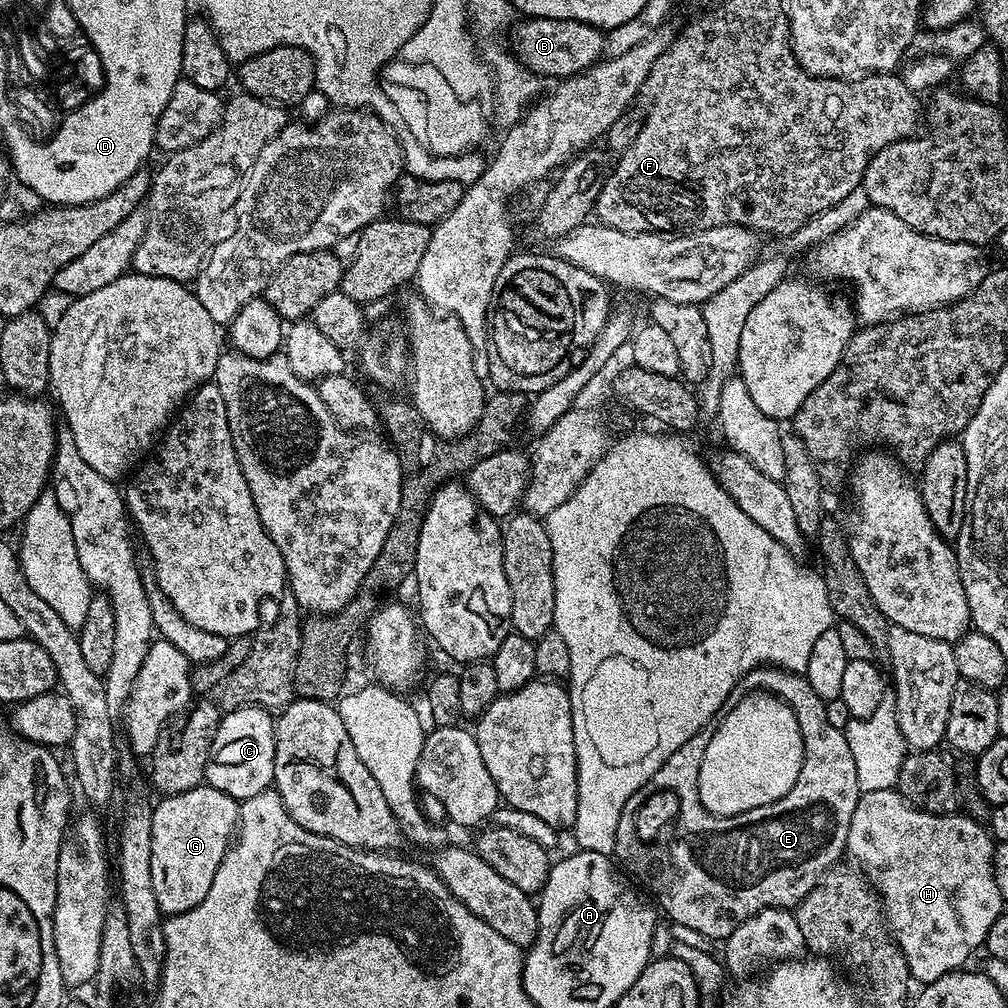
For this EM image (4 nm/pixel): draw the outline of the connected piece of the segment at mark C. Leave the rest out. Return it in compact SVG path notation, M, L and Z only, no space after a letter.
M234 708L225 711L220 717L218 734L214 734L214 742L206 762L204 779L207 787L222 790L222 794L230 794L230 798L234 798L237 802L254 798L254 794L269 791L273 787L275 749L276 726L271 711L263 708Z

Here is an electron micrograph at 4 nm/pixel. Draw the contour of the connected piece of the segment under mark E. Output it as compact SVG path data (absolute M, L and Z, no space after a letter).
M776 670L771 674L773 675L772 684L776 687L772 687L775 695L780 697L781 700L792 708L794 717L798 720L798 727L801 730L802 742L804 743L802 768L798 773L797 781L794 782L794 786L791 787L788 794L783 795L782 798L778 798L777 801L770 802L769 805L764 805L758 809L750 809L749 812L739 813L737 816L715 816L707 812L702 806L700 795L698 794L700 759L702 758L702 754L706 754L706 746L712 737L712 732L705 730L695 732L689 740L682 742L682 746L678 746L678 750L674 750L674 754L670 754L670 758L666 758L663 766L638 791L630 794L630 798L626 802L626 806L622 806L622 814L618 818L615 859L629 873L632 871L656 895L657 901L655 900L655 903L658 905L659 911L663 915L665 912L669 916L665 917L672 924L690 926L694 930L700 931L701 934L706 934L713 942L723 941L742 922L746 922L746 918L758 914L758 910L766 910L767 908L795 909L796 905L802 902L802 898L806 898L806 894L810 894L810 890L816 885L817 880L839 861L836 859L840 855L842 857L845 855L848 847L848 835L850 834L850 818L854 818L854 806L858 806L862 795L858 786L858 770L854 770L854 757L850 755L850 742L846 742L842 729L838 726L830 726L830 722L826 718L826 701L818 698L818 694L814 694L814 690L808 685L803 675L795 672L785 672L783 670Z

